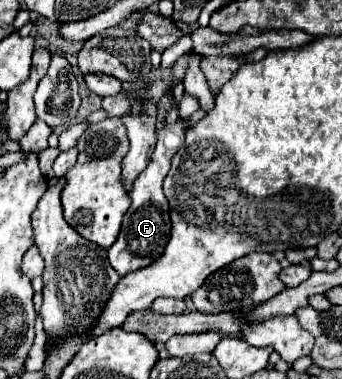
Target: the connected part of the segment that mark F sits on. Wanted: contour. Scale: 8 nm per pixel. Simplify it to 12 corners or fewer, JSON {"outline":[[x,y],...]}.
{"outline":[[184,122],[164,124],[132,204],[108,250],[126,276],[156,262],[172,222],[162,180],[184,142]]}

